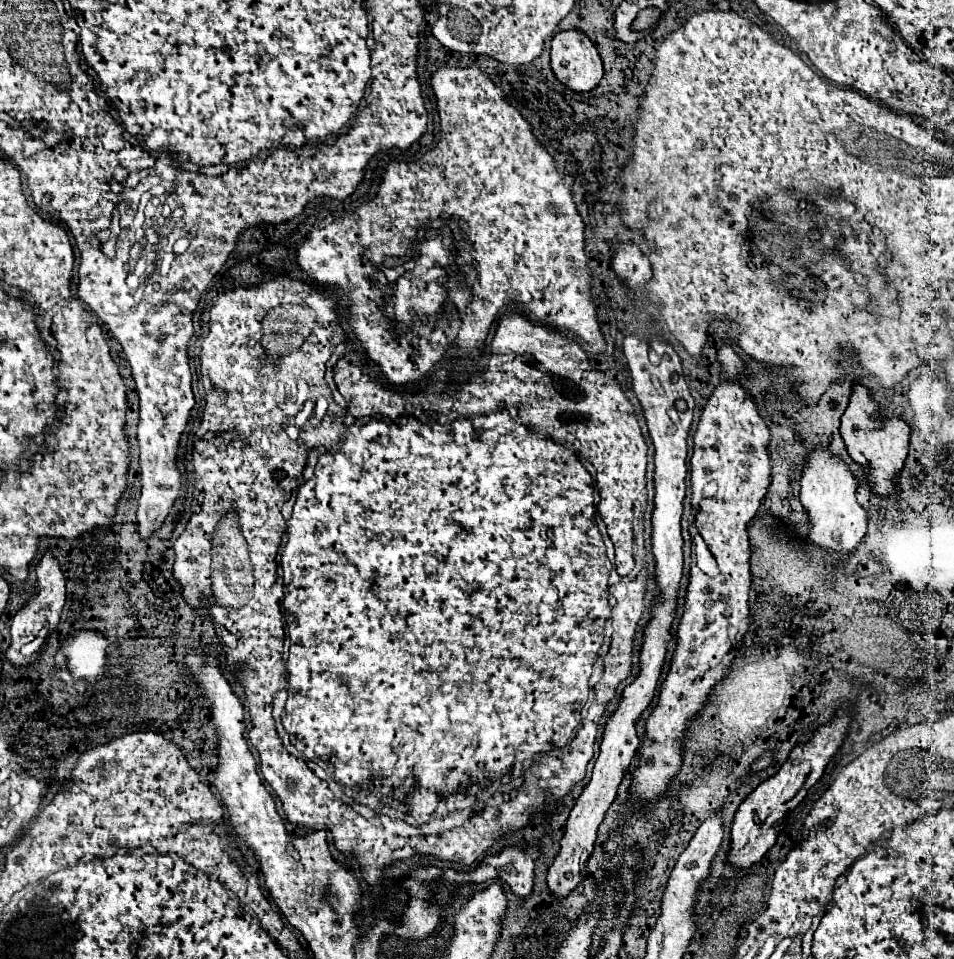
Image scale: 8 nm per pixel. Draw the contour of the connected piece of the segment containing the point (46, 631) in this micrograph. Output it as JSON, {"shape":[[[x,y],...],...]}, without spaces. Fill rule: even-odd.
{"shape":[[[47,551],[45,557],[41,559],[41,563],[37,565],[37,589],[39,591],[35,593],[35,597],[13,617],[13,623],[11,623],[11,645],[5,651],[5,657],[9,663],[13,663],[19,669],[27,669],[31,665],[31,659],[23,657],[19,649],[23,645],[35,641],[37,637],[41,637],[47,643],[47,639],[57,631],[59,617],[61,617],[63,605],[65,605],[65,579],[63,579],[59,563],[51,555],[51,551]]]}

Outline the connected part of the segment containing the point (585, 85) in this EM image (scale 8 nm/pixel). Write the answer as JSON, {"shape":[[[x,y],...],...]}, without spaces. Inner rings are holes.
{"shape":[[[563,31],[553,37],[551,69],[565,87],[577,93],[593,91],[603,77],[601,57],[581,31]],[[561,61],[567,61],[567,67]]]}

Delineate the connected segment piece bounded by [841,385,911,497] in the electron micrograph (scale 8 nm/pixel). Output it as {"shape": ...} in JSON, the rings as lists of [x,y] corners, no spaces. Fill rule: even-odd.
{"shape":[[[863,385],[853,387],[851,403],[841,417],[841,437],[849,457],[867,473],[873,495],[891,497],[897,493],[897,475],[903,469],[907,457],[909,431],[909,425],[901,417],[877,417],[877,405],[873,403],[871,393]]]}

